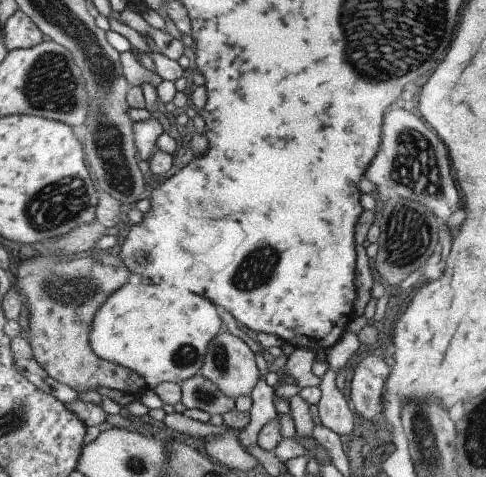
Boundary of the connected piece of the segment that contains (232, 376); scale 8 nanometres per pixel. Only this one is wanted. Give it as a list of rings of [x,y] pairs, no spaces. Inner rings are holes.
[[[224,329],[217,333],[217,336],[213,336],[207,345],[199,373],[203,378],[211,380],[225,396],[233,399],[239,396],[250,396],[253,386],[261,378],[255,359],[253,359],[253,353],[247,344]]]

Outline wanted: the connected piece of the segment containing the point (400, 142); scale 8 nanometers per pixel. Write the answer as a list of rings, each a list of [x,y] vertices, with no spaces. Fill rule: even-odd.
[[[405,110],[385,112],[379,150],[365,170],[365,178],[373,184],[373,190],[381,190],[381,194],[417,200],[445,224],[451,212],[455,212],[459,206],[459,194],[449,174],[449,160],[443,142],[427,128],[427,124],[417,114]]]

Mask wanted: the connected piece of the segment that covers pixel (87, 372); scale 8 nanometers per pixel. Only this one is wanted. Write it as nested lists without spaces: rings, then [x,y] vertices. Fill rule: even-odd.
[[[90,249],[81,258],[35,257],[28,258],[15,275],[24,308],[27,308],[26,337],[33,358],[55,382],[67,385],[77,392],[109,388],[117,392],[138,394],[145,390],[141,376],[123,366],[97,358],[89,348],[89,326],[97,308],[105,298],[125,282],[132,280],[129,270],[118,255],[104,250]]]

